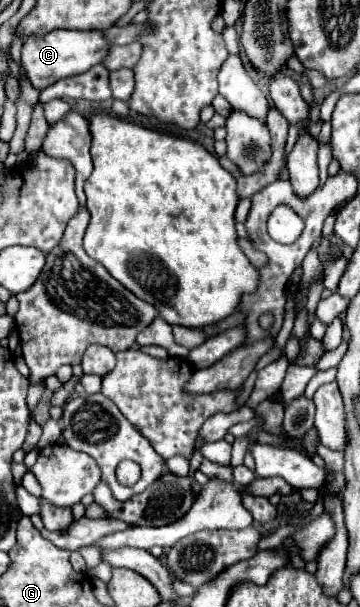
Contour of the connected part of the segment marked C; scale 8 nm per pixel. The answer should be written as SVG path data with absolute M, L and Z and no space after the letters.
M56 29L56 31L50 31L48 35L30 35L28 39L24 39L20 63L28 79L32 81L32 85L38 89L44 89L62 77L78 75L82 71L88 71L92 65L102 63L108 53L108 47L110 43L102 37L100 31Z

